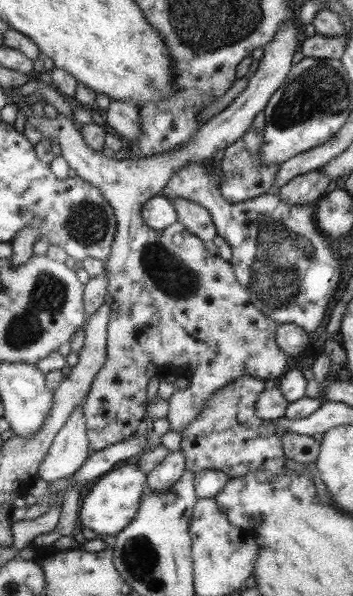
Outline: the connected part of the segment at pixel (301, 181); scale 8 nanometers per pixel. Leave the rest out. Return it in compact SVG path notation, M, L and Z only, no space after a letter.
M308 171L290 179L279 188L277 195L283 203L291 205L311 205L325 195L330 179L321 172Z

